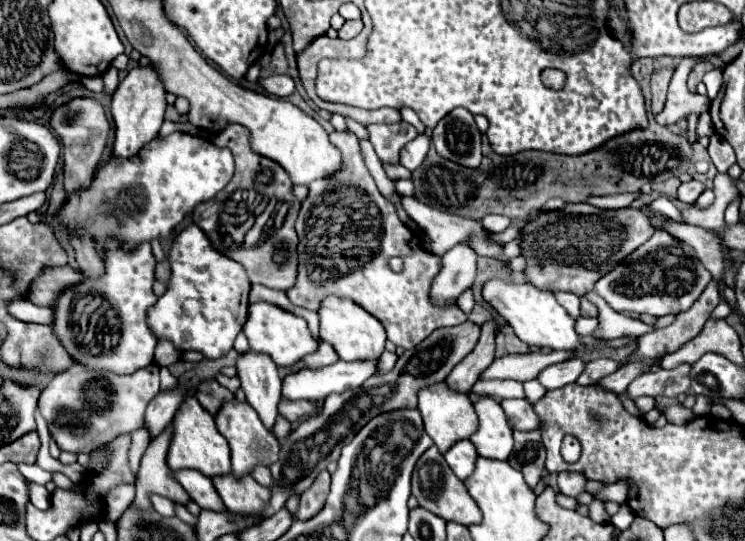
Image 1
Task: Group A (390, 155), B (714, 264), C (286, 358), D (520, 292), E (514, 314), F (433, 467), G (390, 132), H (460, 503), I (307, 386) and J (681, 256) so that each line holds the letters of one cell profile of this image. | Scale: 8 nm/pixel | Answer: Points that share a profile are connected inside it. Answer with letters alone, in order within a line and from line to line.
A G
B
C
D E
F H
I
J

